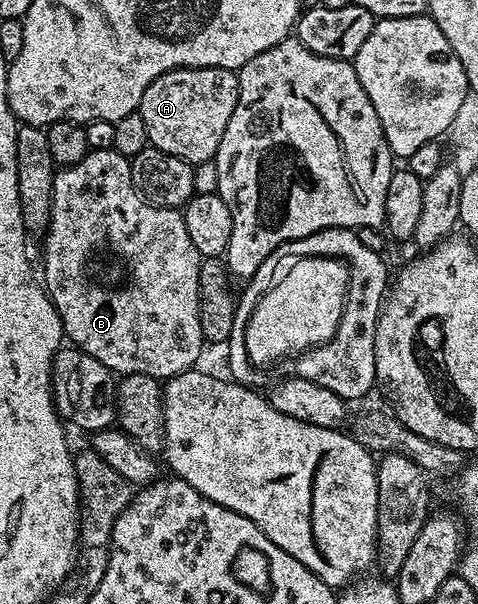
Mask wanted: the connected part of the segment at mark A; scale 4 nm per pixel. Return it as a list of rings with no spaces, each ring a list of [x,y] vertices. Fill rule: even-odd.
[[[176,68],[155,78],[151,86],[143,90],[139,109],[147,126],[150,145],[167,154],[175,154],[175,158],[183,158],[194,166],[204,160],[213,160],[219,150],[223,130],[227,130],[227,122],[231,122],[231,114],[237,105],[237,78],[238,73],[232,68]]]

